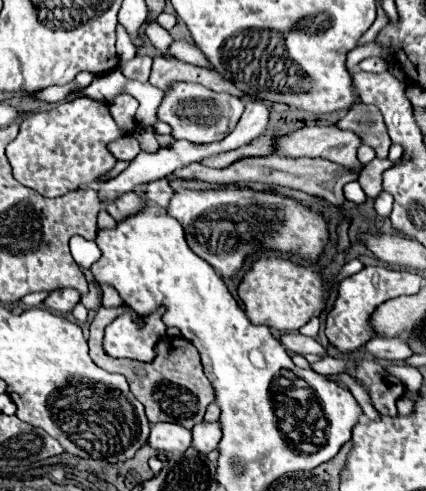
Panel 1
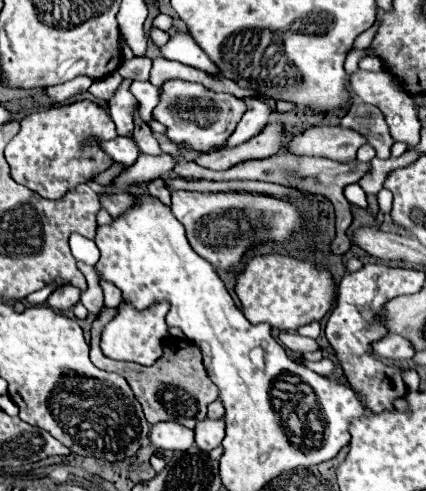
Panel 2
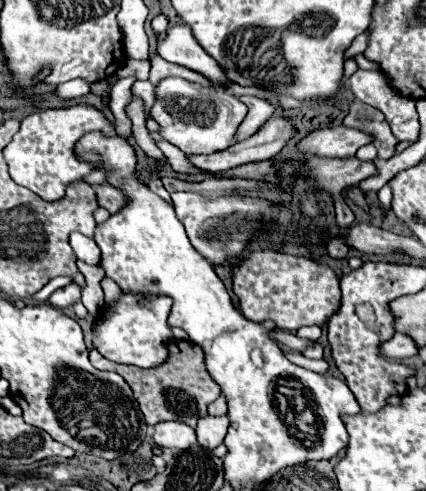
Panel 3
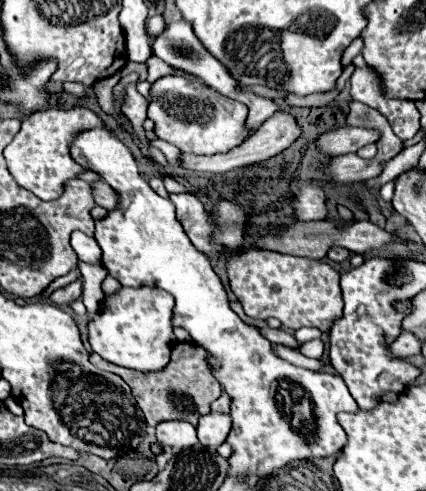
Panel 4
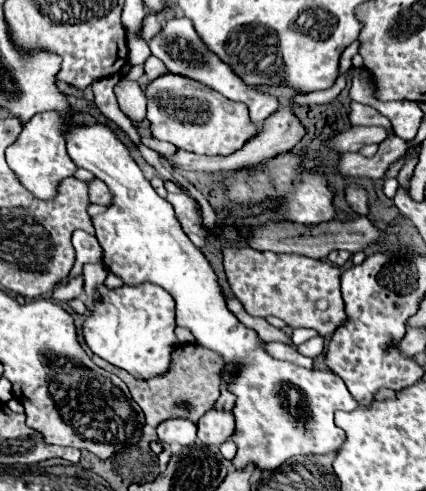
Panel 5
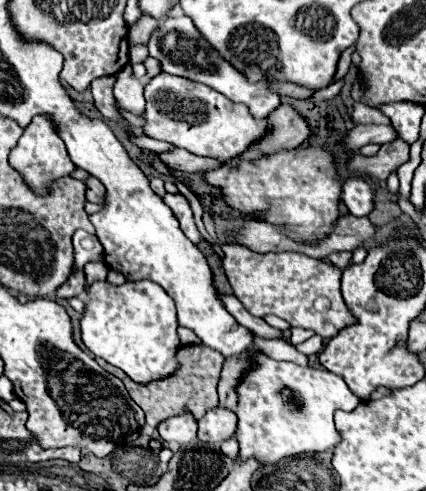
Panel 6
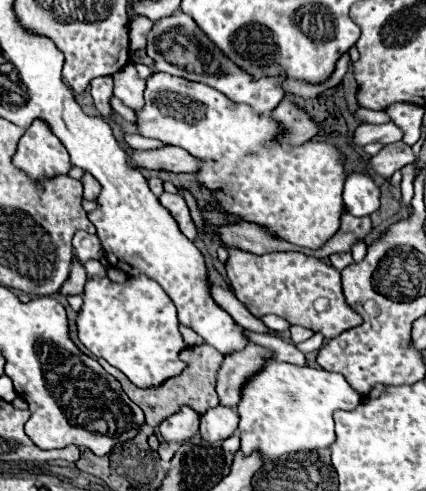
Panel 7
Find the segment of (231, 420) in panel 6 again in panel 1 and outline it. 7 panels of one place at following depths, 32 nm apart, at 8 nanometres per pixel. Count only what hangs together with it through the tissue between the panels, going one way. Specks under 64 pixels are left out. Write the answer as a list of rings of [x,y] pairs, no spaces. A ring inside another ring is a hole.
[[[200,422],[192,428],[192,436],[194,436],[192,446],[198,452],[208,454],[218,446],[218,442],[222,438],[222,426],[220,426],[220,422]]]

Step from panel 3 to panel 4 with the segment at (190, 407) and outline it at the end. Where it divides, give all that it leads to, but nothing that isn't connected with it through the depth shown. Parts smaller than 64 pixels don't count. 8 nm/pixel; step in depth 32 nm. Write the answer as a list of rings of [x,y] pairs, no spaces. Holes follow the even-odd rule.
[[[178,342],[172,348],[172,360],[164,372],[154,372],[152,376],[140,376],[140,372],[132,372],[128,368],[120,368],[102,360],[98,354],[90,354],[90,362],[102,370],[114,372],[130,386],[134,400],[142,408],[148,426],[156,426],[164,420],[188,420],[190,424],[198,424],[198,418],[210,412],[210,404],[222,394],[220,382],[212,374],[208,364],[208,352],[192,342]]]

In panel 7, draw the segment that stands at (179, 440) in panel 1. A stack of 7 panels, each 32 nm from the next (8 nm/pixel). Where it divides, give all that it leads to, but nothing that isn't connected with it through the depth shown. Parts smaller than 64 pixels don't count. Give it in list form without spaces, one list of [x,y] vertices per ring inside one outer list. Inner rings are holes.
[[[182,406],[160,424],[160,434],[164,440],[188,440],[198,432],[198,424],[200,414],[190,406]]]

